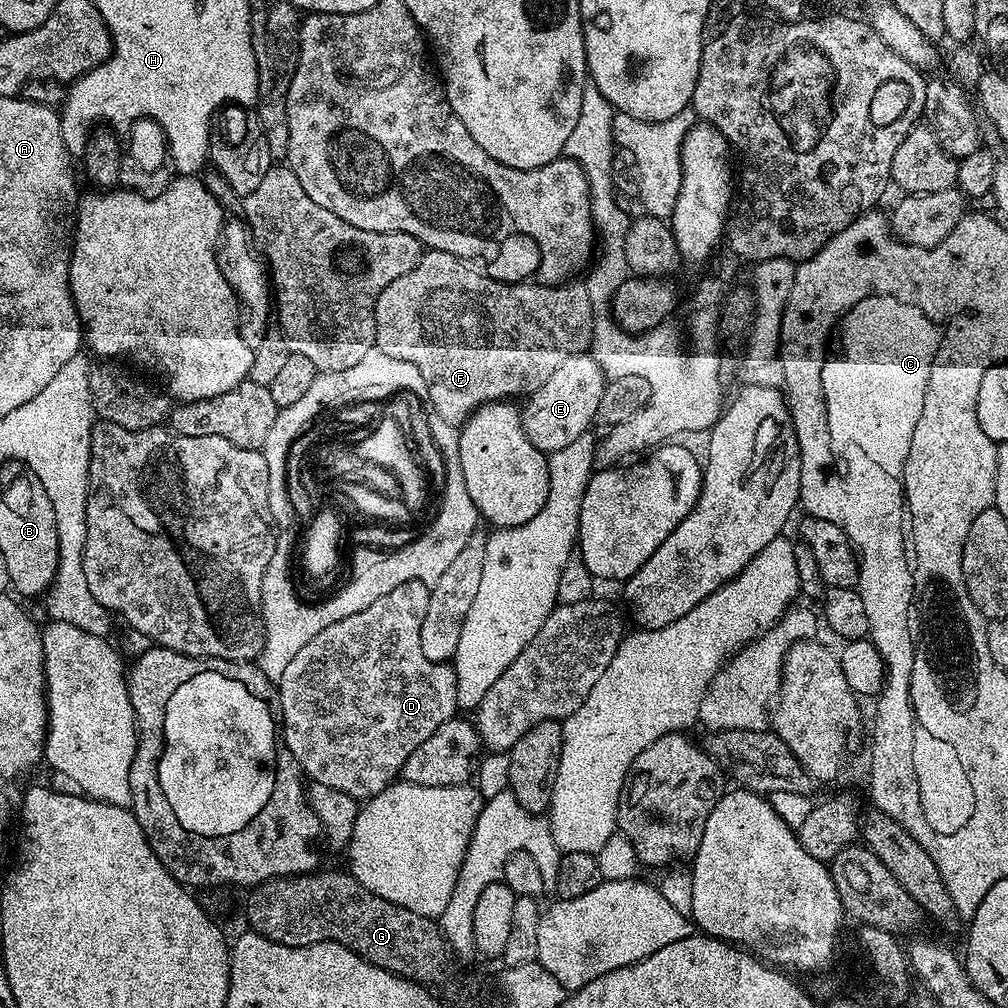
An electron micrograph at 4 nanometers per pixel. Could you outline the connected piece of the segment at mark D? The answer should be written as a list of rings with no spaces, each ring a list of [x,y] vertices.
[[[411,580],[402,582],[394,586],[378,602],[370,602],[366,610],[358,614],[350,614],[350,618],[342,618],[342,622],[334,622],[334,626],[326,626],[322,634],[316,634],[306,642],[308,648],[296,655],[296,660],[288,663],[288,671],[284,671],[283,678],[278,680],[278,691],[280,693],[280,722],[284,727],[283,747],[300,763],[300,771],[312,784],[330,786],[334,790],[342,790],[342,794],[350,794],[357,802],[369,800],[371,796],[377,796],[382,790],[386,790],[388,785],[393,783],[403,773],[406,758],[438,730],[448,720],[453,719],[458,712],[458,701],[460,699],[460,681],[456,674],[456,669],[451,663],[442,661],[431,661],[422,652],[422,641],[419,632],[422,630],[422,622],[426,618],[426,610],[430,606],[430,594],[432,593],[429,585],[423,584],[421,580]]]

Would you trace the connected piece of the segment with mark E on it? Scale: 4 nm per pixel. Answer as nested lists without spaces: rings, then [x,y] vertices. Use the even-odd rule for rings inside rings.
[[[587,351],[578,352],[575,356],[568,356],[538,390],[523,401],[520,417],[526,438],[538,450],[551,454],[562,450],[596,424],[598,402],[602,402],[602,390],[606,383],[606,369],[598,363]]]

